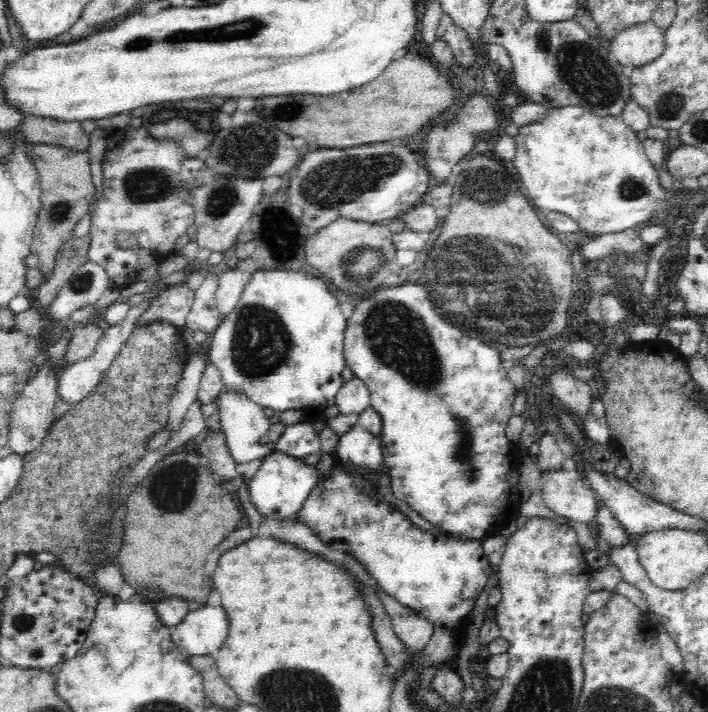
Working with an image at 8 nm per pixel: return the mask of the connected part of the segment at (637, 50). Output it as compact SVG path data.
M650 19L620 30L608 44L609 53L620 66L646 66L664 54L664 31Z

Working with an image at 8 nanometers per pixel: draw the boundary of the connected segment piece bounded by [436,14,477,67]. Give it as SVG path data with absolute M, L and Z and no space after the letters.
M447 14L440 18L436 37L442 38L442 40L448 43L448 46L452 49L453 57L459 64L468 67L470 64L474 64L474 49L477 48L474 45L470 48L471 40L468 38L468 33L459 26L455 26Z

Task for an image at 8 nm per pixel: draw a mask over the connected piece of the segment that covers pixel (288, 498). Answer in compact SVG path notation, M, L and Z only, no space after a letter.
M272 450L256 473L247 482L248 494L254 508L267 520L291 518L302 508L315 485L318 469L302 463L301 459Z

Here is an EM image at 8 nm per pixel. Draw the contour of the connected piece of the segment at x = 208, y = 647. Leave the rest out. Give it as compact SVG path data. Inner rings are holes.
M193 606L184 621L170 629L170 633L172 641L190 656L214 656L226 642L228 616L222 608L204 606L194 610Z

